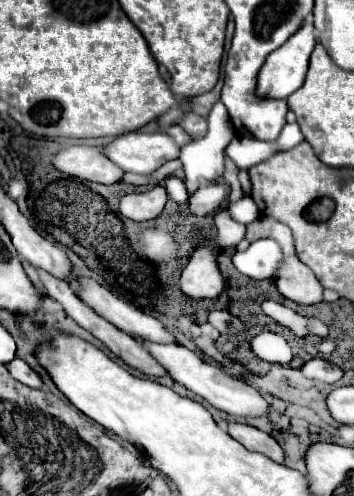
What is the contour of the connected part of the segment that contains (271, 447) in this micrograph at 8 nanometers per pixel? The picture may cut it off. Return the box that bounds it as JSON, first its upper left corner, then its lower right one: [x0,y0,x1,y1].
[228,424,284,464]

